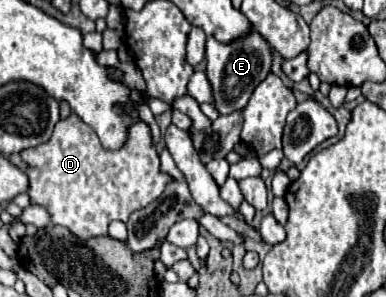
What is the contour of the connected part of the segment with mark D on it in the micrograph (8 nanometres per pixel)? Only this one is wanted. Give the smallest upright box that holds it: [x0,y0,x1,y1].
[21,114,173,238]

